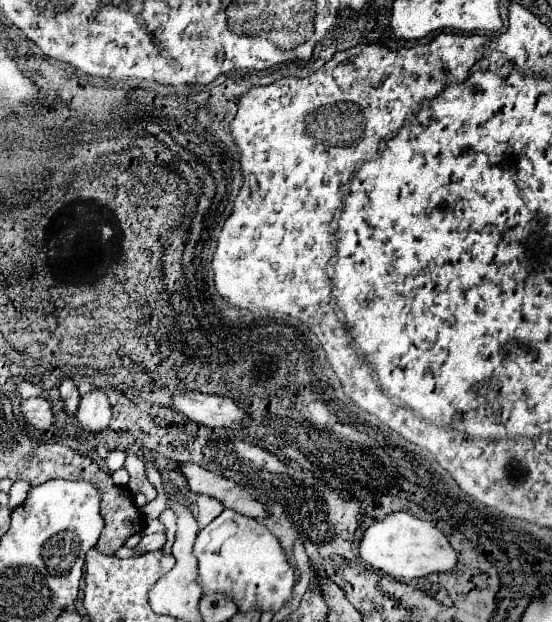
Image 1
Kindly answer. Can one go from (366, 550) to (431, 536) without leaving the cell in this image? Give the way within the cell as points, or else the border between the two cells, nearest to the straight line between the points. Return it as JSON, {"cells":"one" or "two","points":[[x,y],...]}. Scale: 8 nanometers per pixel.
{"cells":"one","points":[[399,545]]}

